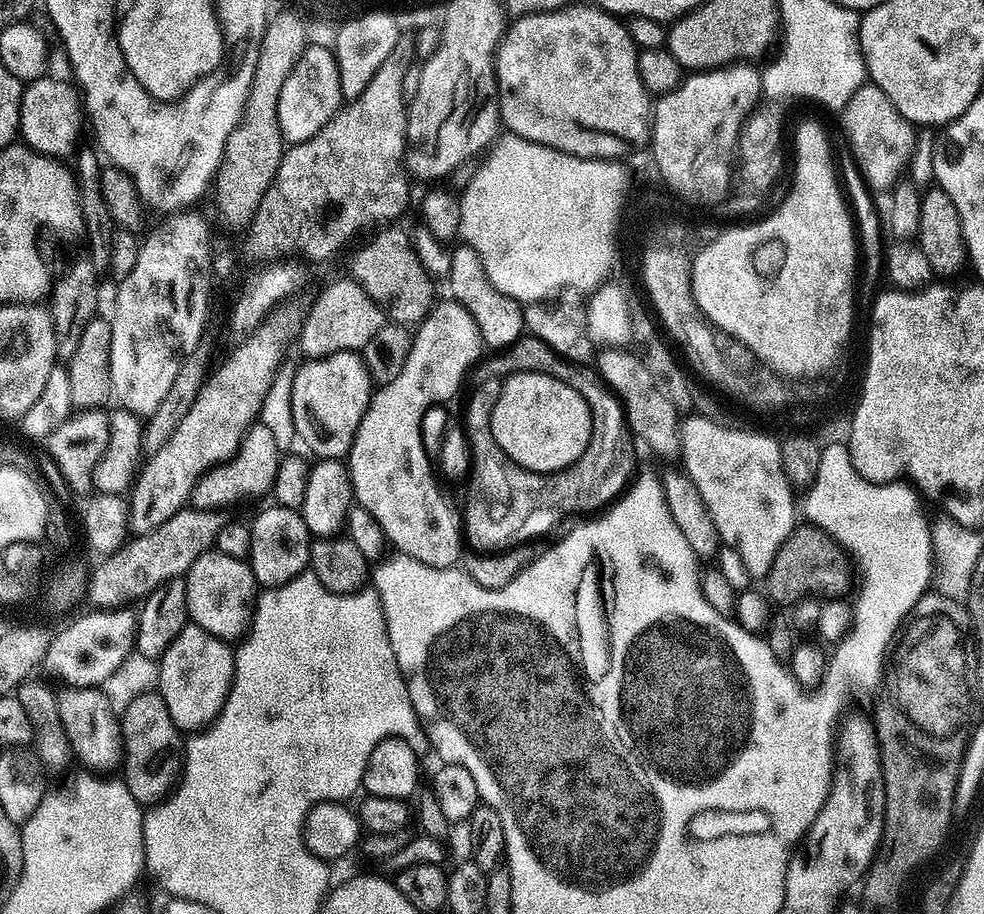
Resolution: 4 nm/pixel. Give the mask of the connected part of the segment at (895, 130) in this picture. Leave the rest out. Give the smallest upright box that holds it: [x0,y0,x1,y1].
[838,82,917,194]

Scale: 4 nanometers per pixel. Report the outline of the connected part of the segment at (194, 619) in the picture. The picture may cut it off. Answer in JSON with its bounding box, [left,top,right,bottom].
[186,550,258,642]

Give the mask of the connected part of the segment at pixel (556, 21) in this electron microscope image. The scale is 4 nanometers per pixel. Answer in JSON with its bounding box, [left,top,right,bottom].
[496,3,654,161]

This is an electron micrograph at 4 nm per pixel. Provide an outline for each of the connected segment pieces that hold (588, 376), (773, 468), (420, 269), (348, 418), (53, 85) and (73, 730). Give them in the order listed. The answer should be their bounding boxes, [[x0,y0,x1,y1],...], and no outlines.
[[556,366,634,514],[680,415,798,578],[351,226,437,326],[290,352,373,458],[19,79,86,158],[56,687,124,774]]

